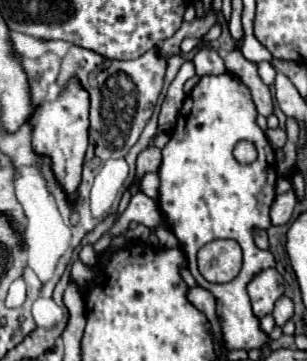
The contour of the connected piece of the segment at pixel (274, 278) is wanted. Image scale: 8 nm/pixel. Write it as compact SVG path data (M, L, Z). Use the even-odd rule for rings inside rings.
M274 268L262 270L248 284L248 294L252 300L254 314L258 318L262 318L262 316L272 312L276 300L284 294L284 278Z

